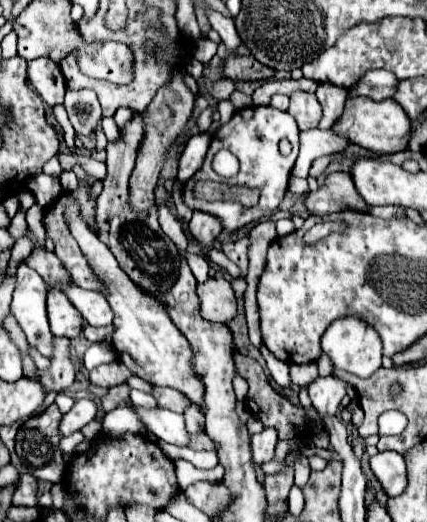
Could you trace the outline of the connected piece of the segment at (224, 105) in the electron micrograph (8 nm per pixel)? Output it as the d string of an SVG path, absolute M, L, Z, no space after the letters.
M229 99L220 101L217 107L218 112L220 113L220 120L217 123L211 124L208 131L211 135L214 135L216 131L227 123L235 113L235 109Z

